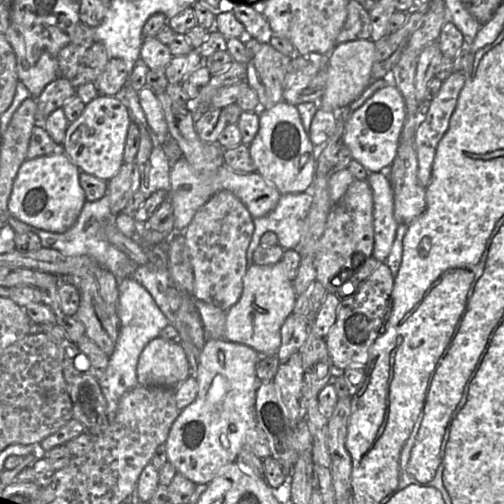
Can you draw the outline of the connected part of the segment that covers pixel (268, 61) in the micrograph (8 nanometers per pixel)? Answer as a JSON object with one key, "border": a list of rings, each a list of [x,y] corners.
{"border":[[[263,42],[246,64],[246,83],[257,93],[260,109],[269,109],[284,100],[284,79],[291,59]]]}

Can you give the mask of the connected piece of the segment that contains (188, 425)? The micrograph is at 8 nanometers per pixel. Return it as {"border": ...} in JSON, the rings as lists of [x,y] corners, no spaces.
{"border":[[[208,338],[200,354],[194,373],[198,392],[195,400],[180,414],[171,426],[165,442],[167,460],[196,485],[206,485],[226,465],[236,461],[243,448],[250,448],[259,458],[271,457],[265,435],[256,421],[256,376],[258,352],[225,339]]]}

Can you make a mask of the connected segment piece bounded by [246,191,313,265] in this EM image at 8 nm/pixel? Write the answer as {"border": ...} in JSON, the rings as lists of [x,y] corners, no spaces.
{"border":[[[310,191],[282,194],[277,206],[269,214],[254,218],[254,232],[246,252],[249,265],[253,263],[253,253],[267,231],[277,235],[278,245],[284,250],[299,248],[312,199]]]}

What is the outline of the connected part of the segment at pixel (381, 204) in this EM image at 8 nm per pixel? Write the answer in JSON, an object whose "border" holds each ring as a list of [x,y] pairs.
{"border":[[[387,171],[369,173],[373,193],[374,248],[372,256],[385,262],[395,240],[399,223],[394,216],[393,191]]]}

